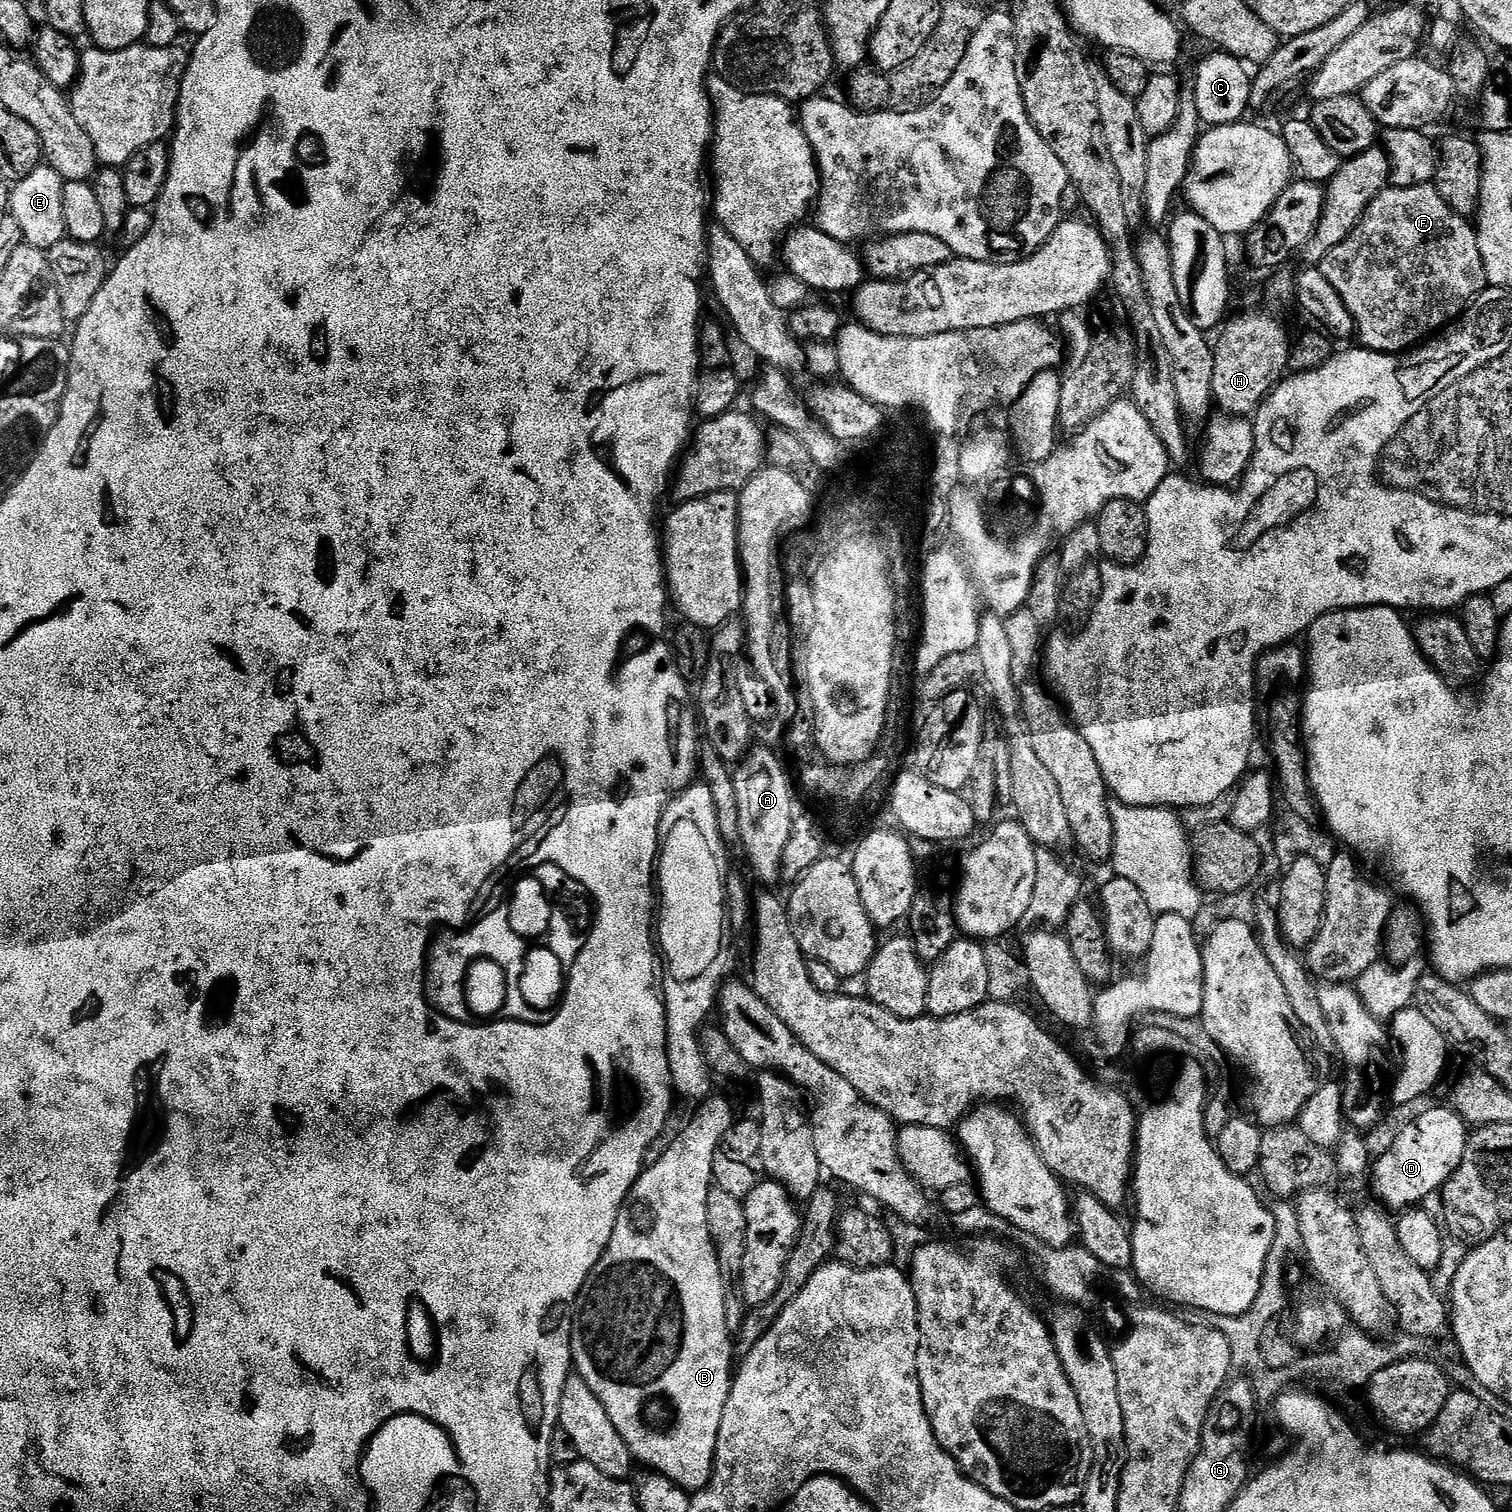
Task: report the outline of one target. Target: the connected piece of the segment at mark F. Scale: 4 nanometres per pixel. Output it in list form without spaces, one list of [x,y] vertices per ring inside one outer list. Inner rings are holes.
[[[1432,184],[1409,188],[1389,186],[1377,194],[1346,242],[1338,242],[1338,246],[1326,254],[1322,271],[1354,318],[1359,343],[1373,352],[1389,354],[1407,353],[1429,334],[1439,333],[1463,316],[1488,284],[1475,227],[1450,210]]]

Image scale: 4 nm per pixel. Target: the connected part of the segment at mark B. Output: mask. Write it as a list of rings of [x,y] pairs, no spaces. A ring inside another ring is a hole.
[[[713,1094],[703,1101],[695,1109],[690,1126],[682,1130],[682,1138],[654,1162],[654,1166],[645,1168],[636,1185],[632,1187],[628,1197],[624,1199],[624,1207],[621,1208],[616,1225],[612,1231],[612,1237],[608,1239],[608,1245],[600,1260],[594,1266],[594,1270],[588,1275],[588,1281],[580,1288],[580,1294],[576,1297],[574,1319],[572,1321],[572,1363],[575,1371],[586,1380],[586,1385],[601,1400],[606,1408],[610,1421],[614,1422],[618,1433],[625,1439],[626,1446],[632,1451],[633,1457],[645,1464],[645,1469],[658,1472],[661,1476],[670,1478],[679,1488],[695,1494],[701,1488],[712,1481],[712,1469],[716,1462],[716,1443],[718,1442],[718,1430],[722,1426],[722,1414],[726,1410],[728,1395],[732,1392],[734,1379],[734,1364],[732,1368],[732,1348],[734,1352],[734,1340],[728,1330],[726,1322],[726,1302],[724,1301],[724,1289],[726,1287],[718,1258],[716,1247],[712,1241],[712,1235],[708,1229],[706,1218],[706,1198],[708,1191],[714,1186],[712,1167],[714,1166],[714,1154],[722,1142],[725,1134],[731,1130],[734,1123],[732,1116],[732,1104],[724,1096]]]

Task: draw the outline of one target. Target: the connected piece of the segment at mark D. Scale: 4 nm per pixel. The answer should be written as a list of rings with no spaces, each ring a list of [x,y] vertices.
[[[1450,1106],[1426,1109],[1413,1124],[1406,1125],[1397,1134],[1396,1141],[1377,1160],[1375,1157],[1370,1168],[1375,1199],[1389,1210],[1408,1210],[1423,1205],[1423,1200],[1435,1192],[1437,1195],[1458,1170],[1469,1135],[1469,1125]]]

